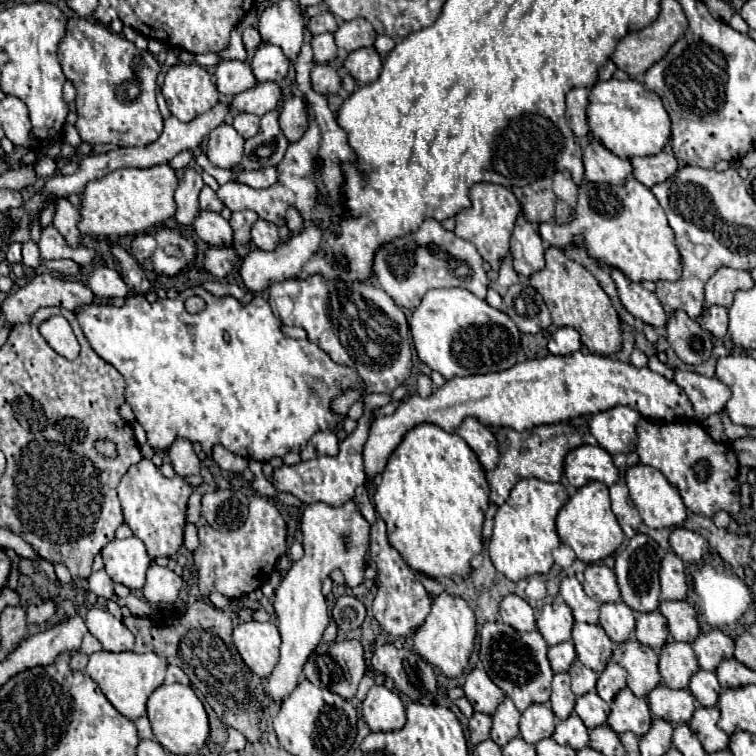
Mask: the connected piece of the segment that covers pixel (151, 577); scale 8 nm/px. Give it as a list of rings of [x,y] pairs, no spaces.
[[[152,562],[146,572],[146,586],[142,588],[144,598],[150,604],[170,604],[176,602],[182,588],[182,578],[176,576],[170,568],[158,566]]]

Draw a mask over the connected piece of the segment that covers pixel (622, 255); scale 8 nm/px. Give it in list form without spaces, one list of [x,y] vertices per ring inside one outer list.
[[[634,176],[622,186],[612,184],[584,184],[578,188],[578,206],[570,224],[540,224],[538,234],[554,248],[566,248],[570,242],[588,248],[588,254],[608,266],[620,268],[632,282],[642,280],[672,280],[682,276],[682,256],[674,242],[674,230],[670,230],[666,214],[650,188],[638,182]]]

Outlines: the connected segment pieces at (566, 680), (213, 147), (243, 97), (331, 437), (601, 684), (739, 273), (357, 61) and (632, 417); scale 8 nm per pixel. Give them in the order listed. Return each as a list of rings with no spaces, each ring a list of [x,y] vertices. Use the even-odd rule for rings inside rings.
[[[566,672],[556,674],[552,680],[552,696],[550,696],[552,712],[556,714],[556,718],[566,720],[574,712],[574,702],[576,696],[570,690],[570,676]]]
[[[230,122],[214,128],[210,132],[206,156],[218,168],[234,168],[242,160],[244,138],[234,130]]]
[[[264,82],[252,90],[236,94],[228,106],[232,114],[250,112],[256,116],[264,116],[266,112],[278,106],[278,100],[280,100],[280,86],[276,82]]]
[[[318,432],[306,444],[306,450],[300,452],[302,460],[312,460],[318,456],[336,456],[338,454],[338,438],[334,432]]]
[[[608,662],[606,670],[600,674],[598,678],[598,684],[596,684],[596,692],[602,700],[606,702],[612,702],[614,696],[626,688],[626,670],[622,670],[622,666],[614,664],[614,662]]]
[[[720,268],[706,284],[706,300],[704,308],[710,308],[714,304],[718,306],[730,306],[734,302],[734,294],[738,290],[750,290],[754,286],[754,280],[744,270],[734,268]]]
[[[360,48],[348,54],[344,60],[344,68],[350,72],[350,76],[356,82],[370,84],[378,80],[380,68],[382,68],[382,58],[374,48]]]
[[[614,406],[590,418],[590,432],[610,454],[628,454],[636,450],[636,428],[640,414],[626,406]]]

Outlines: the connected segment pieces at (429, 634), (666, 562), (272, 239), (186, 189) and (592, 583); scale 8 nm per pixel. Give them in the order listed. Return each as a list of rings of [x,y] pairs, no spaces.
[[[446,592],[432,600],[432,612],[428,614],[424,626],[420,626],[418,632],[414,634],[414,650],[440,672],[444,672],[448,678],[458,678],[464,674],[470,654],[474,652],[474,642],[476,642],[474,612],[462,598],[450,596]]]
[[[668,552],[662,560],[660,586],[662,586],[662,600],[684,600],[688,594],[684,562],[672,552]]]
[[[258,220],[252,228],[252,242],[260,248],[260,250],[274,250],[280,244],[280,236],[278,236],[278,228],[272,222],[266,220]]]
[[[186,168],[184,176],[180,178],[180,186],[176,190],[176,204],[178,204],[178,212],[176,212],[176,220],[180,226],[192,228],[194,226],[194,218],[198,216],[198,194],[202,190],[204,182],[202,176],[194,170],[194,168]]]
[[[588,564],[584,572],[584,592],[598,604],[618,602],[620,590],[614,572],[604,564]]]

